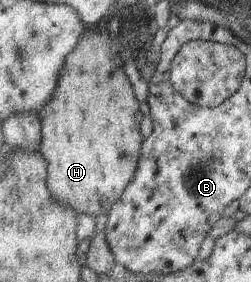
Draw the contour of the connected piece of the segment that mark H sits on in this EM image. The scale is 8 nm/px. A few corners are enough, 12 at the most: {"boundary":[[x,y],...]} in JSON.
{"boundary":[[88,28],[41,118],[55,200],[109,212],[143,151],[140,102]]}

